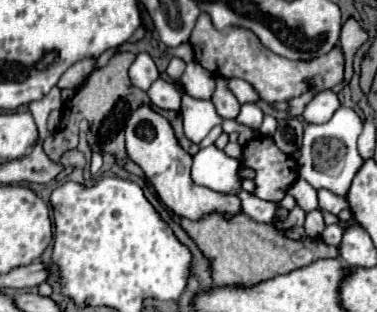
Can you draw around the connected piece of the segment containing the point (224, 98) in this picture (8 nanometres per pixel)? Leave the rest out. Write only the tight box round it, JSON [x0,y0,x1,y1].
[212,77,240,119]

